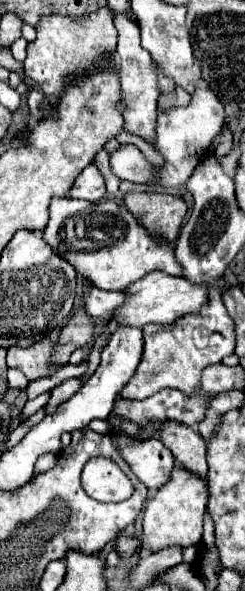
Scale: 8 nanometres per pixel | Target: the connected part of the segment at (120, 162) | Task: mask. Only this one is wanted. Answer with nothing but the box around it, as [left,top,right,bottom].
[110,87,226,189]

